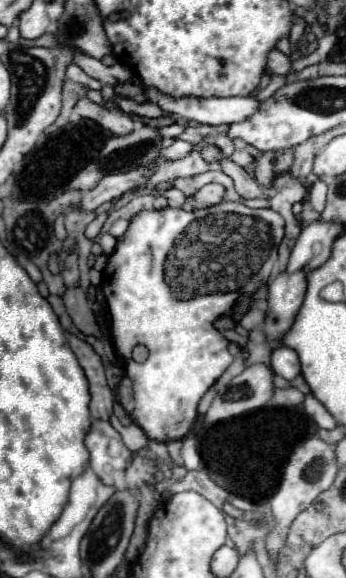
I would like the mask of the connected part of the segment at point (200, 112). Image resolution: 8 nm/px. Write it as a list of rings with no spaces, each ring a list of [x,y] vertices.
[[[146,89],[146,99],[160,105],[174,117],[184,117],[206,125],[232,125],[240,123],[258,111],[260,101],[254,97],[210,97],[210,99],[172,99],[160,91]]]

